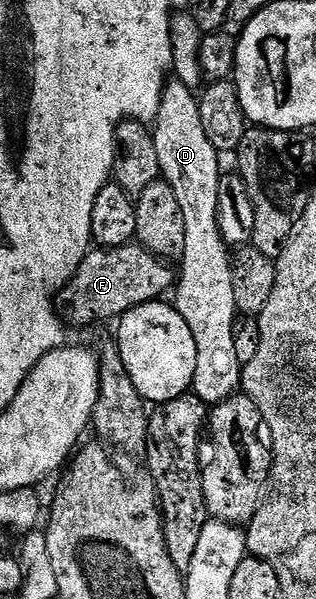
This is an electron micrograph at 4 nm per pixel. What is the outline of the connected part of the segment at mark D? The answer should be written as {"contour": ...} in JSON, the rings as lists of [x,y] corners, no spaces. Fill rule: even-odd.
{"contour":[[[173,79],[166,84],[159,103],[159,115],[151,128],[155,151],[159,155],[161,177],[175,191],[175,203],[179,203],[179,211],[183,211],[185,255],[180,258],[179,276],[175,281],[175,308],[183,319],[187,319],[191,335],[195,335],[197,366],[191,392],[206,406],[212,407],[241,389],[243,368],[239,355],[235,355],[233,323],[239,314],[233,290],[231,249],[219,231],[222,158],[203,131],[198,94],[188,89],[182,81]]]}

